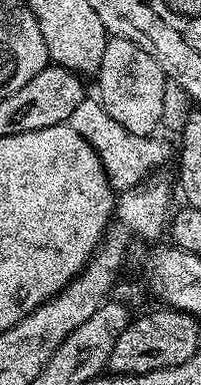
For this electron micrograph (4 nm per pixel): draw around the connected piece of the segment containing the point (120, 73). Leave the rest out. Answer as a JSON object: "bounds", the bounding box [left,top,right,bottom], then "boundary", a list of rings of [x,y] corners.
{"bounds":[97,37,169,135],"boundary":[[[111,37],[105,47],[105,55],[101,55],[101,67],[97,74],[99,94],[97,100],[113,119],[126,131],[135,135],[154,134],[161,125],[161,106],[165,95],[165,87],[169,80],[157,67],[150,55],[145,55],[137,43],[129,43],[129,39]]]}

